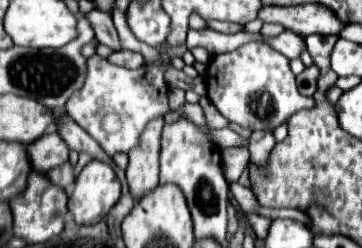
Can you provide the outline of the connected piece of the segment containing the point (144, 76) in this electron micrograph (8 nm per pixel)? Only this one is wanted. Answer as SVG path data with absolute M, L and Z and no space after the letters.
M160 46L160 64L144 62L136 70L110 64L106 58L94 54L88 58L88 76L80 92L72 94L66 102L68 116L74 116L74 122L80 124L108 156L118 152L128 152L138 144L144 124L156 116L164 116L168 108L168 84L164 80L166 66L170 66L170 56L166 46Z

